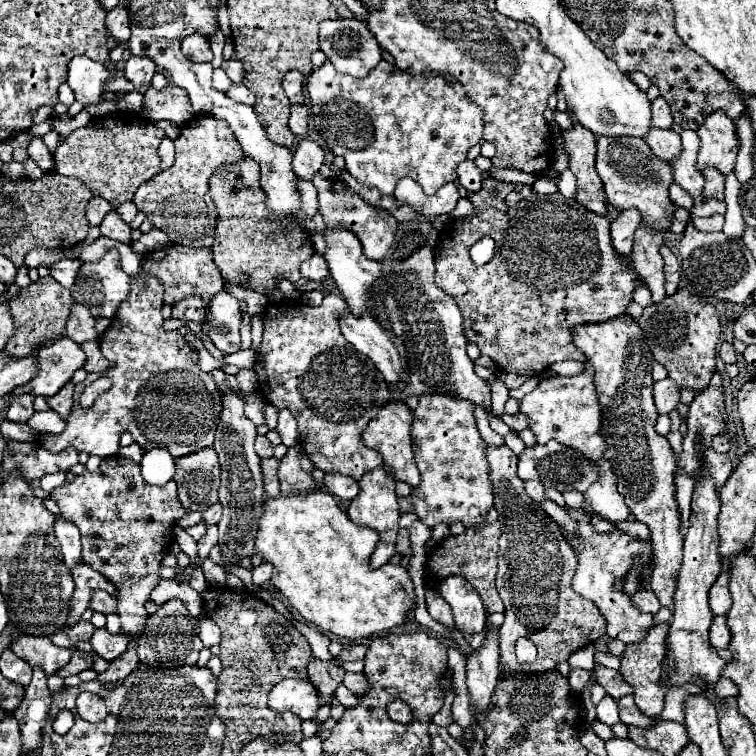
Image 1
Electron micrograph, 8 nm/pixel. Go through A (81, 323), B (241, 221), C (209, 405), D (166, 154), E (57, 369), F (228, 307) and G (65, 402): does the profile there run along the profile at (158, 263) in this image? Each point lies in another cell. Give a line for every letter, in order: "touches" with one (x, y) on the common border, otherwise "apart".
A: apart
B: touches (216, 265)
C: touches (157, 280)
D: apart
E: apart
F: touches (211, 299)
G: apart

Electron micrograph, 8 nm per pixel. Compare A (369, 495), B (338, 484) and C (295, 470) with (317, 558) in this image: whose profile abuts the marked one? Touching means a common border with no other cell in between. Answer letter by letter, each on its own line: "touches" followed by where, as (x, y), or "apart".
A: touches (375, 545)
B: touches (331, 494)
C: touches (298, 491)

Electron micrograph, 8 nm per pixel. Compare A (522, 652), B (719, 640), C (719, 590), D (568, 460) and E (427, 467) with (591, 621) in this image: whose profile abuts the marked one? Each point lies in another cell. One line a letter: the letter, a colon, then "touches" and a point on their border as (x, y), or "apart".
A: touches (535, 648)
B: apart
C: apart
D: touches (516, 471)
E: touches (488, 475)

